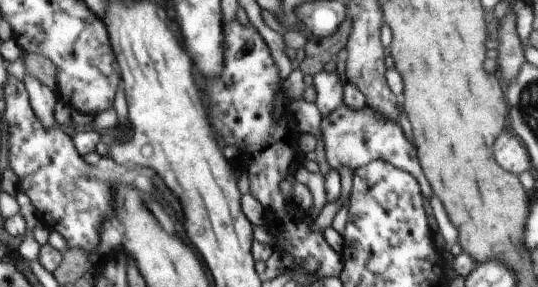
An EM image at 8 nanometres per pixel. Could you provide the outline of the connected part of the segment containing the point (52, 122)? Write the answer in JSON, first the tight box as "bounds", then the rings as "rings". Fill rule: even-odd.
{"bounds":[23,75,59,129],"rings":[[[26,75],[23,82],[29,93],[29,101],[32,103],[34,114],[38,121],[46,129],[57,127],[58,124],[54,118],[54,107],[59,100],[57,92],[52,92],[44,83],[40,83],[36,77]]]}

